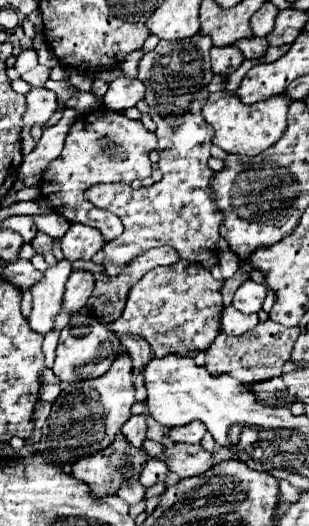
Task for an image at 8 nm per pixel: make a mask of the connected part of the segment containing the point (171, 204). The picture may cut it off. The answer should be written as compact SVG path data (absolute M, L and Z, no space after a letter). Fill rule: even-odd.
M200 34L180 42L160 40L154 52L144 54L138 64L138 78L146 86L150 118L158 126L156 150L160 154L158 164L164 176L160 182L138 190L128 184L96 184L86 190L86 194L104 194L96 200L100 200L100 206L112 210L124 224L122 236L102 248L106 254L104 274L108 276L120 274L126 264L138 258L138 254L158 246L172 246L182 258L200 262L208 270L218 264L218 228L222 212L212 200L214 192L210 190L210 176L214 176L214 172L208 168L214 130L210 130L210 124L202 118L202 106L208 98L206 86L214 76L210 70L210 48L212 40Z

